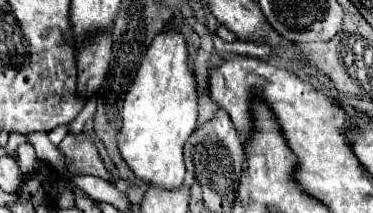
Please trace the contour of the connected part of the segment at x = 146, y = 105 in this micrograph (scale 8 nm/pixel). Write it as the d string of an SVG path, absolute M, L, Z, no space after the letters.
M176 29L158 33L126 93L122 107L122 131L118 135L120 153L138 179L166 189L180 187L184 181L182 151L198 119L196 91L198 83L188 59L186 37Z

